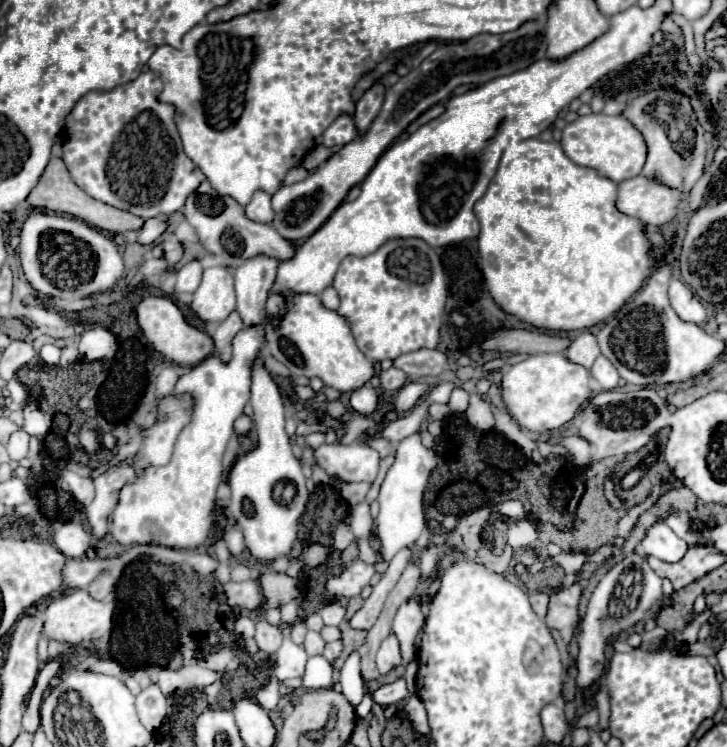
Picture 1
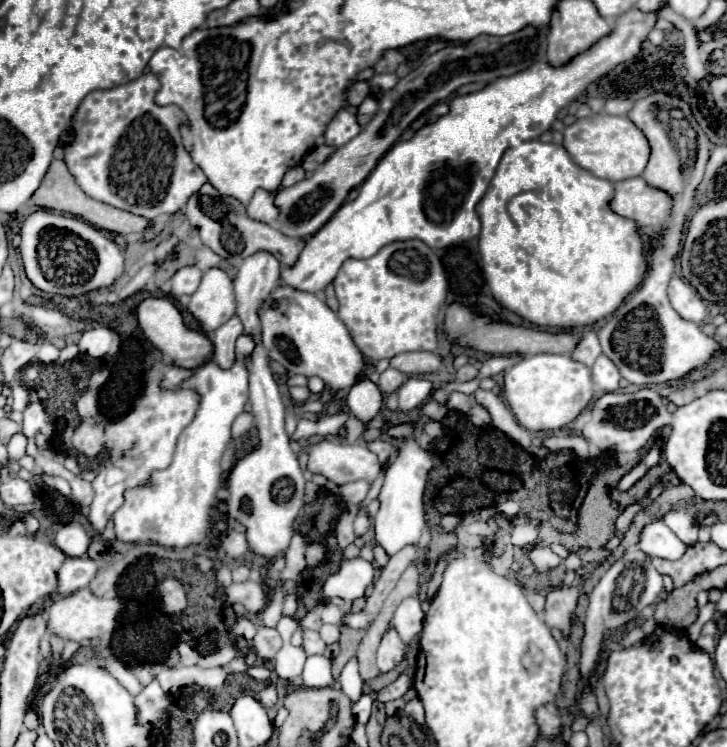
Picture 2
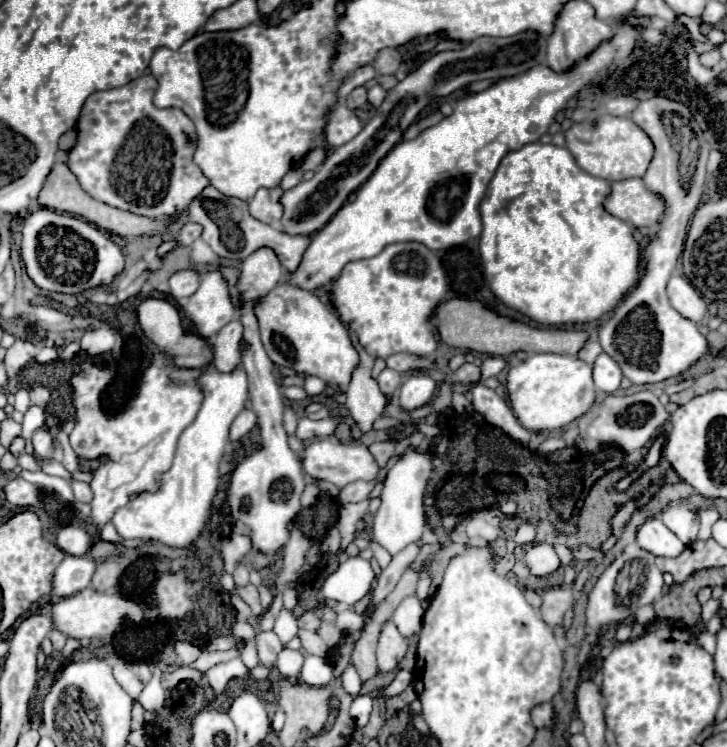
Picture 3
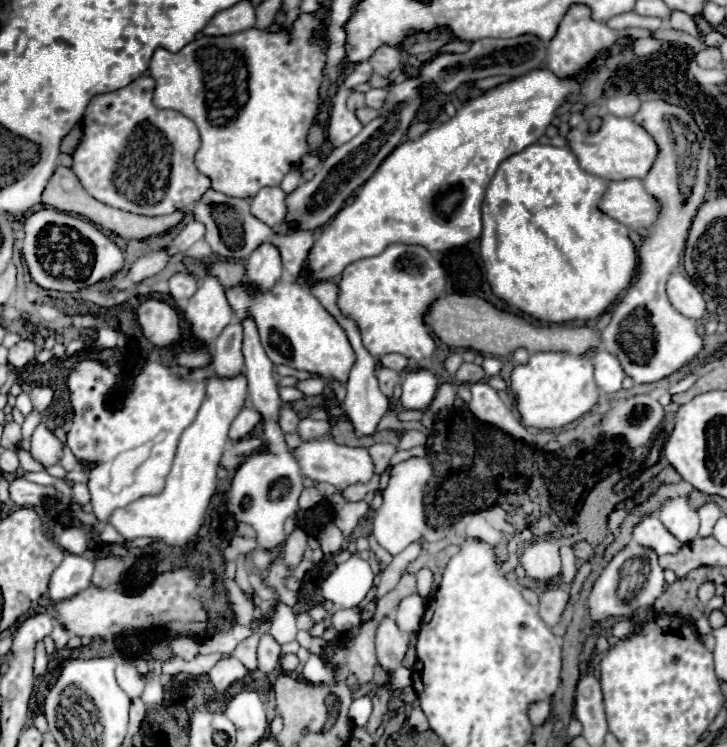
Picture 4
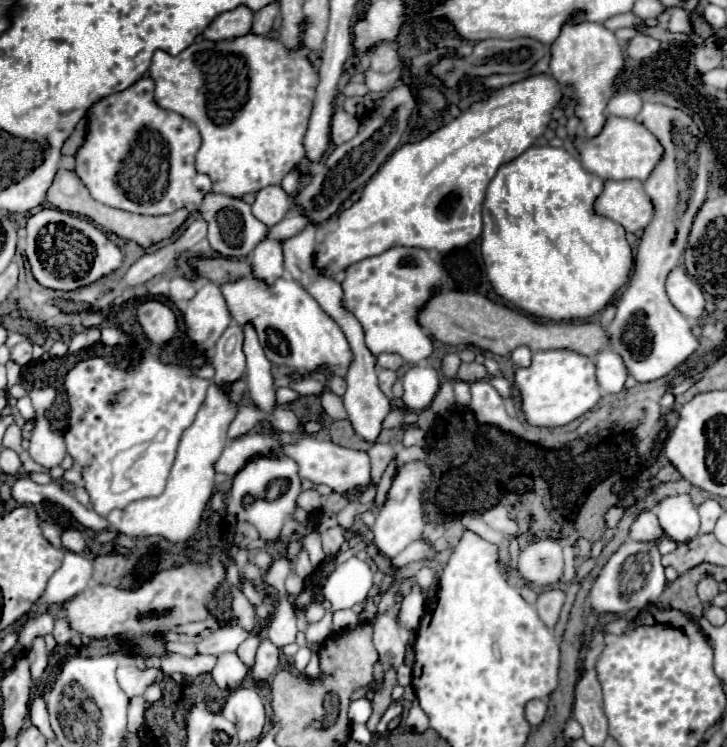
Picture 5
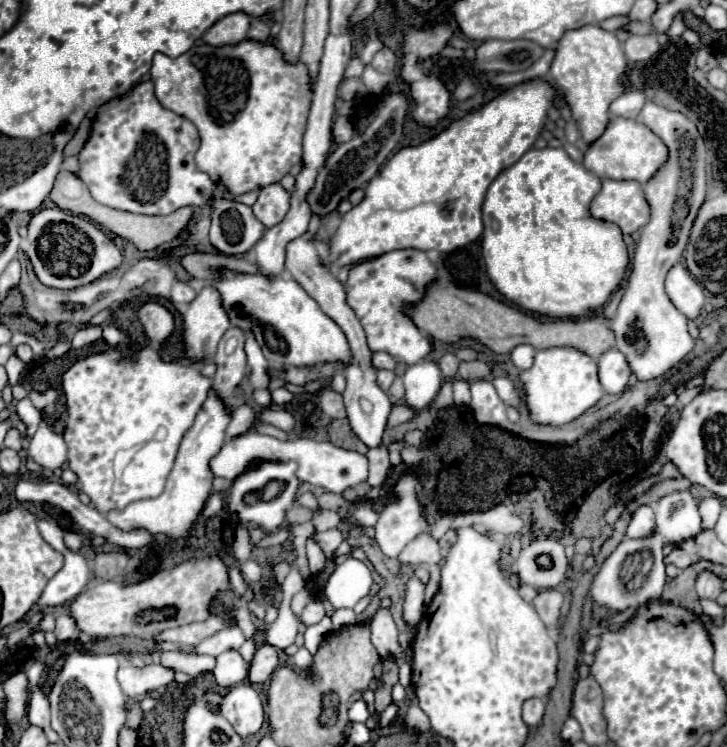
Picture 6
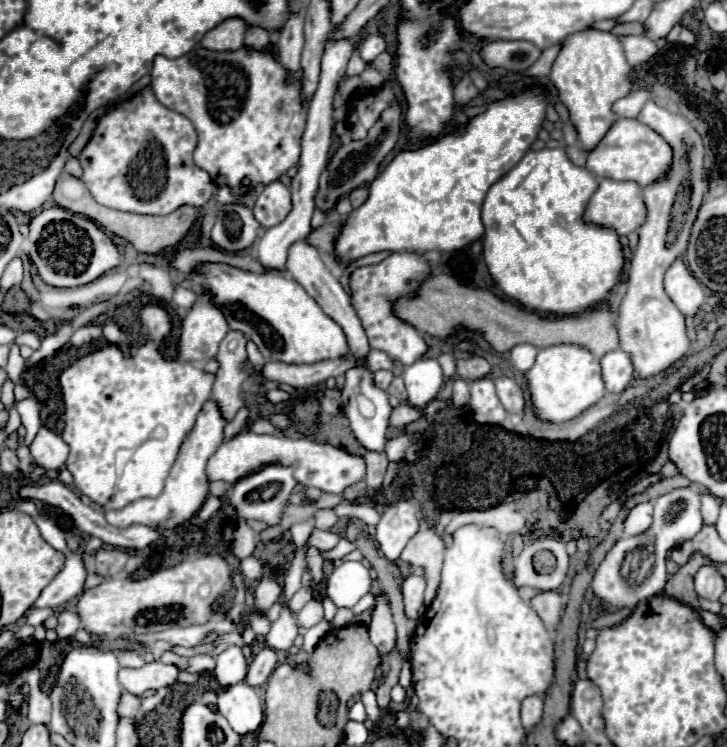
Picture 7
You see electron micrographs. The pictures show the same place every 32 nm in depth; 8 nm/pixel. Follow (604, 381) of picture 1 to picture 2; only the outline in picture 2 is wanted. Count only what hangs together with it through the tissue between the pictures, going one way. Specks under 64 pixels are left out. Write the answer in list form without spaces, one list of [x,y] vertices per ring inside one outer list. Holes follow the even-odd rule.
[[[604,354],[598,356],[598,360],[594,362],[594,366],[592,366],[592,378],[600,386],[600,390],[604,390],[604,392],[618,390],[620,372],[612,364],[612,360],[608,360],[608,356],[604,356]]]

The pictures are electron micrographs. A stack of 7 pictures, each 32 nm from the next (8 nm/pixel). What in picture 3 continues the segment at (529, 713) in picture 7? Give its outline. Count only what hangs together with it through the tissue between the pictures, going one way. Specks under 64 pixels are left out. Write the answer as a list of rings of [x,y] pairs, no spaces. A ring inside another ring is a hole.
[[[552,702],[536,706],[532,710],[532,720],[534,720],[536,728],[554,728],[556,726],[556,712],[554,712]]]

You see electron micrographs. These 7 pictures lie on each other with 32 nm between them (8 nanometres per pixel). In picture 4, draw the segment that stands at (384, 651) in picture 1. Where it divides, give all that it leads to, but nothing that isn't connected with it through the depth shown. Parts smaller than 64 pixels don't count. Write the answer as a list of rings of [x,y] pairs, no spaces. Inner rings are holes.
[[[388,616],[380,622],[378,634],[376,634],[376,654],[378,654],[378,664],[384,670],[396,670],[406,654],[408,640],[402,636],[398,630],[396,622]]]

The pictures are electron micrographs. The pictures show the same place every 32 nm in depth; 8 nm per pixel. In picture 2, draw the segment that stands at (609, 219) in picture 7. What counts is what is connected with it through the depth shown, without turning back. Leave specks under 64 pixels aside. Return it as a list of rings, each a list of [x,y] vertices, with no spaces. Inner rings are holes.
[[[642,176],[616,182],[612,210],[624,218],[636,220],[640,228],[660,228],[672,214],[672,196],[652,188]]]

